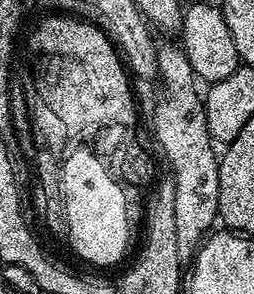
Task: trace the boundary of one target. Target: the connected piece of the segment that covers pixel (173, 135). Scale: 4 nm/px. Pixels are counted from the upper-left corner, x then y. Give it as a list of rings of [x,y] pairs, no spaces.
[[[178,45],[158,47],[157,64],[159,65],[158,81],[163,81],[163,95],[155,106],[155,115],[151,118],[151,130],[155,133],[155,142],[163,149],[167,162],[171,165],[169,178],[175,183],[174,193],[174,226],[177,228],[177,252],[183,264],[194,259],[195,251],[203,245],[205,235],[219,218],[219,160],[220,155],[215,154],[211,134],[205,124],[203,99],[200,91],[195,91],[196,76],[187,63],[187,57]]]

